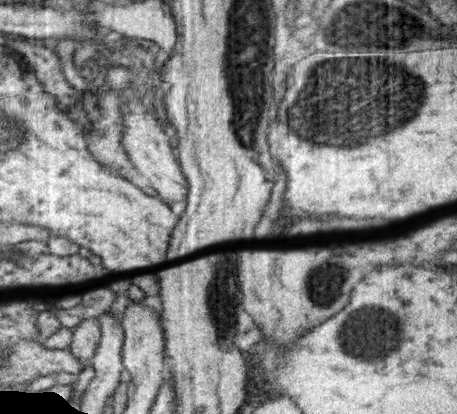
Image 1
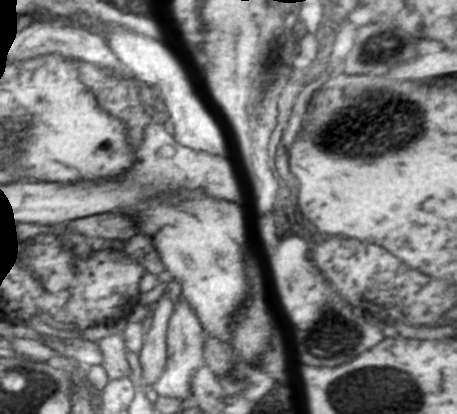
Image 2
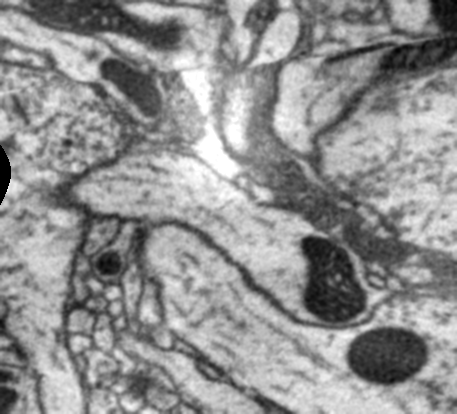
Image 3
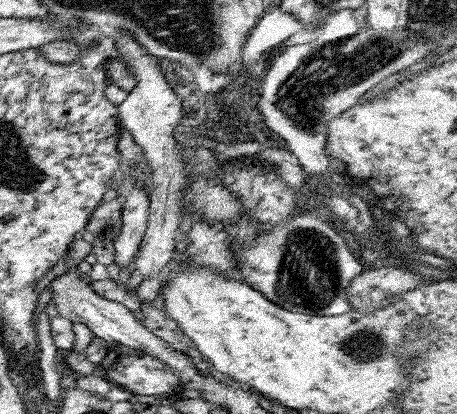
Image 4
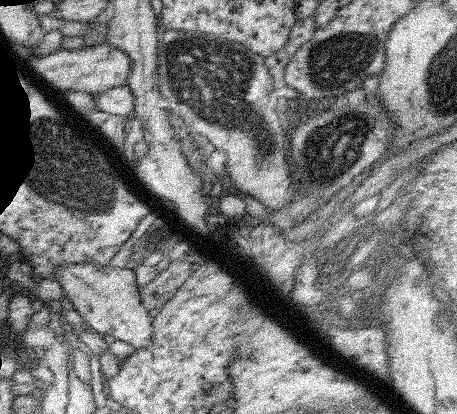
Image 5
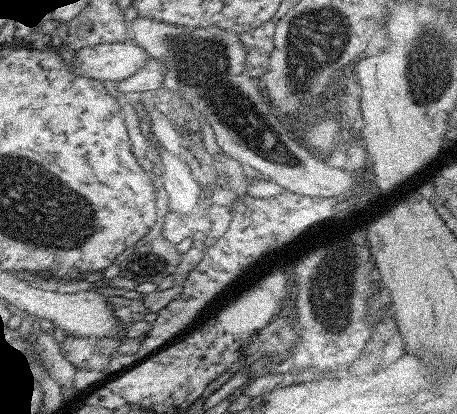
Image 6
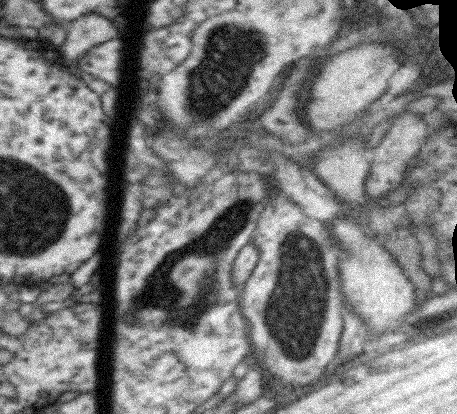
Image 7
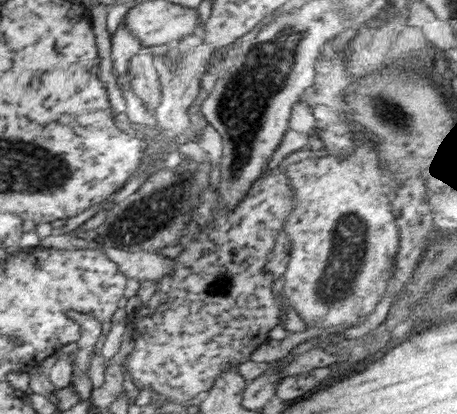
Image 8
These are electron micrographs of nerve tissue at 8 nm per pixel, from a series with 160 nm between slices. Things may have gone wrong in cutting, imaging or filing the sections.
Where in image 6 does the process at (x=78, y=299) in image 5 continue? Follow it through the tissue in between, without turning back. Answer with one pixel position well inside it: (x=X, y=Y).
(x=83, y=314)

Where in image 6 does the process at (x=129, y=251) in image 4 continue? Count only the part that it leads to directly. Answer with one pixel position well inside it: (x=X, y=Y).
(x=182, y=190)

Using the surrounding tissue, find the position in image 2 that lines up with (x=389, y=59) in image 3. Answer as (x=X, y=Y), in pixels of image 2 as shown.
(x=392, y=89)

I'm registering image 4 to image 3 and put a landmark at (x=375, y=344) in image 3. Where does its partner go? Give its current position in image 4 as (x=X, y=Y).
(x=354, y=335)

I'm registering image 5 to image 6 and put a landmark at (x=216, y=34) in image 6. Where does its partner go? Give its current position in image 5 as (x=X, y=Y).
(x=228, y=54)

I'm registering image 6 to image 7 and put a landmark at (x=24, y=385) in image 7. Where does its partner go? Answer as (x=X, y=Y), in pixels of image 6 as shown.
(x=46, y=371)

